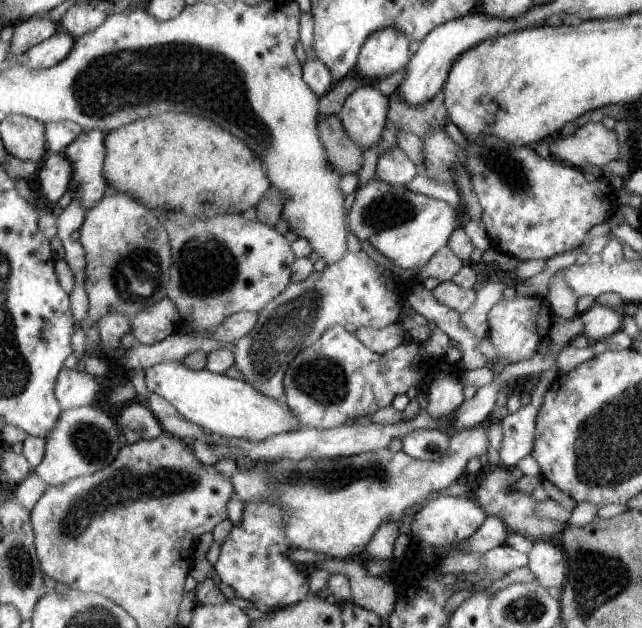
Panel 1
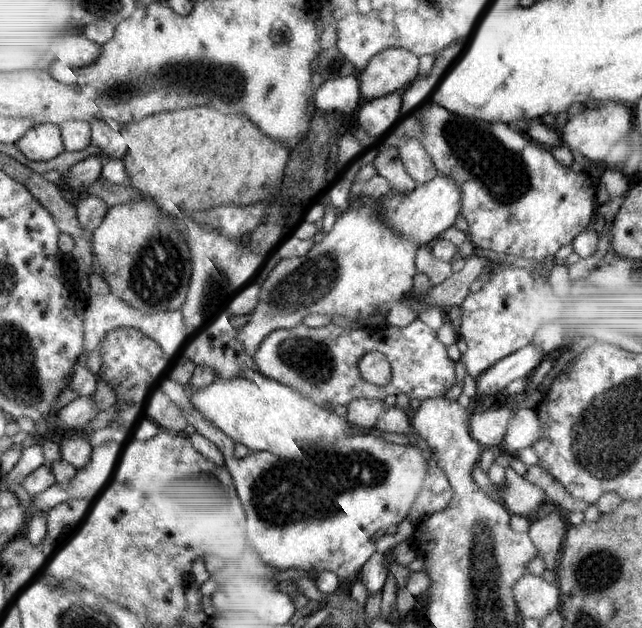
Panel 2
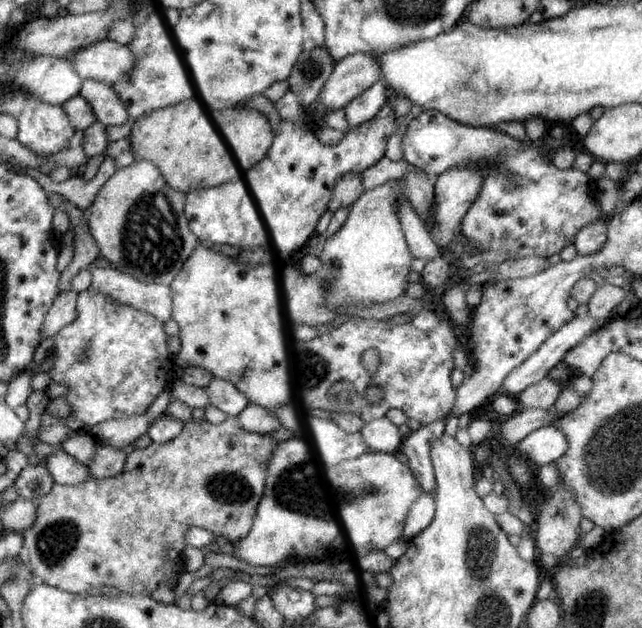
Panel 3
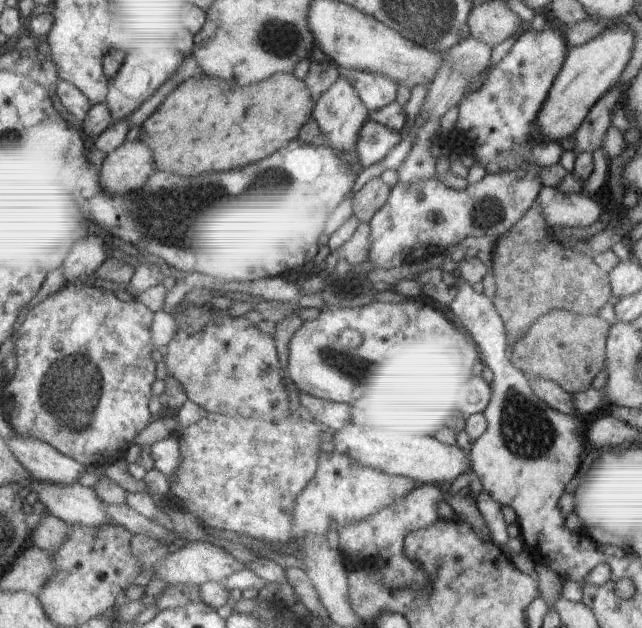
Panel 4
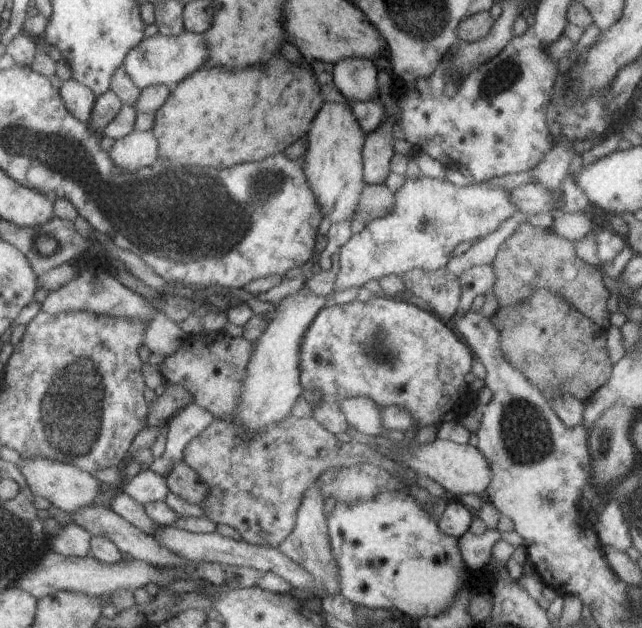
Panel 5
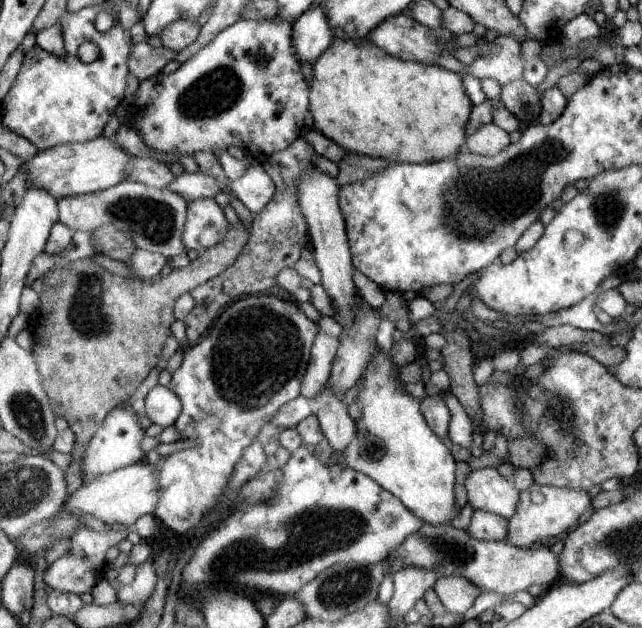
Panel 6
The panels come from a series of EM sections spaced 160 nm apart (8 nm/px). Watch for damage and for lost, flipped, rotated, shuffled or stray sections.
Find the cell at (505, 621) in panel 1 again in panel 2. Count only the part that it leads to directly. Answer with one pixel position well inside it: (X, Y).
(536, 599)

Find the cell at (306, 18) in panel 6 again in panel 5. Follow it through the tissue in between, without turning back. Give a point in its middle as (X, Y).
(358, 80)

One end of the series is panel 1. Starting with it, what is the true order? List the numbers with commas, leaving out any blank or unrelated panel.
1, 2, 3, 4, 5, 6

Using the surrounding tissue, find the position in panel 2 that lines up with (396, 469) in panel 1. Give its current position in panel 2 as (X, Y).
(385, 458)

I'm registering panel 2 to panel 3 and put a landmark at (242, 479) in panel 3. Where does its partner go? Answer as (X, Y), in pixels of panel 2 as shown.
(226, 495)

